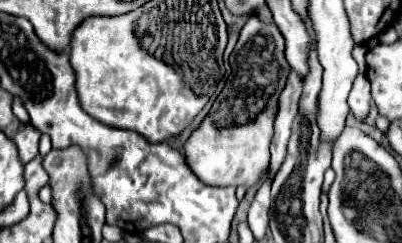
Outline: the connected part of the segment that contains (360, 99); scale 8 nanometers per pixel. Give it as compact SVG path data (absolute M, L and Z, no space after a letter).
M359 73L355 79L355 85L349 93L349 107L351 107L351 113L355 115L357 121L363 123L367 119L369 103L371 103L371 87L369 87L367 77L363 73Z

